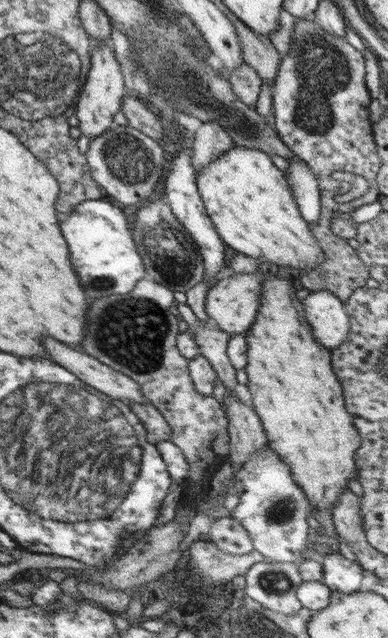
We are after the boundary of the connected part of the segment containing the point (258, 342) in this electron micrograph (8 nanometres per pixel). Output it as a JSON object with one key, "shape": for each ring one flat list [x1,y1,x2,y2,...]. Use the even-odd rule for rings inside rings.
{"shape":[[262,276,260,308,258,308,256,320,251,324,249,330,244,333,247,342,247,364,244,369,248,376,247,386,252,395,252,407,254,413,257,414,262,422,262,427,268,438,270,448,272,448,273,453,275,453,281,459,281,462,289,469,290,475,294,478,294,482,306,492,306,498,310,500,312,508,319,509,320,512,322,512,322,510,333,510,334,506,338,504,340,496,348,489,348,482,350,482,350,480,356,480,356,478,358,479,359,474,357,474,358,468,355,462,355,454,358,448,360,448,361,439,350,417,350,413,346,411,343,389,332,368,331,351,328,350,328,348,324,348,322,344,314,342,316,338,310,334,310,328,306,326,308,322,302,318,302,306,300,306,300,302,296,300,297,289,298,288,292,288,292,284,290,284,288,280,282,280,280,277]]}

